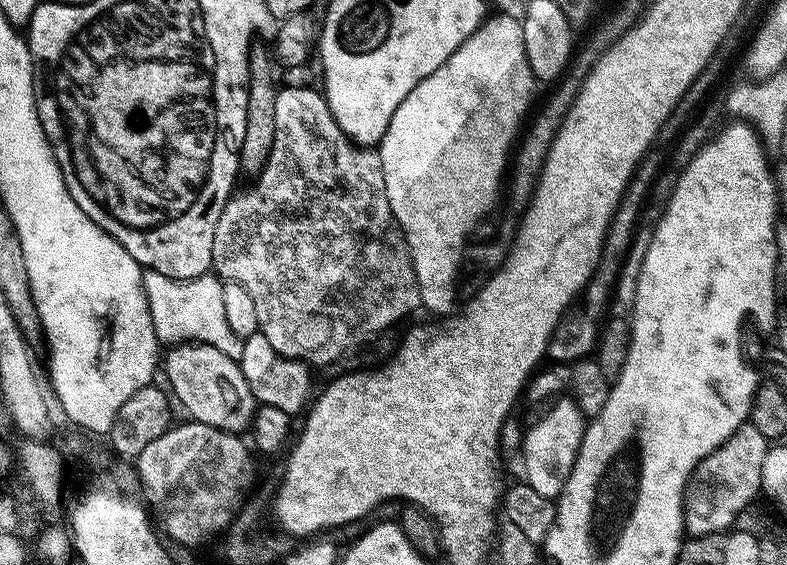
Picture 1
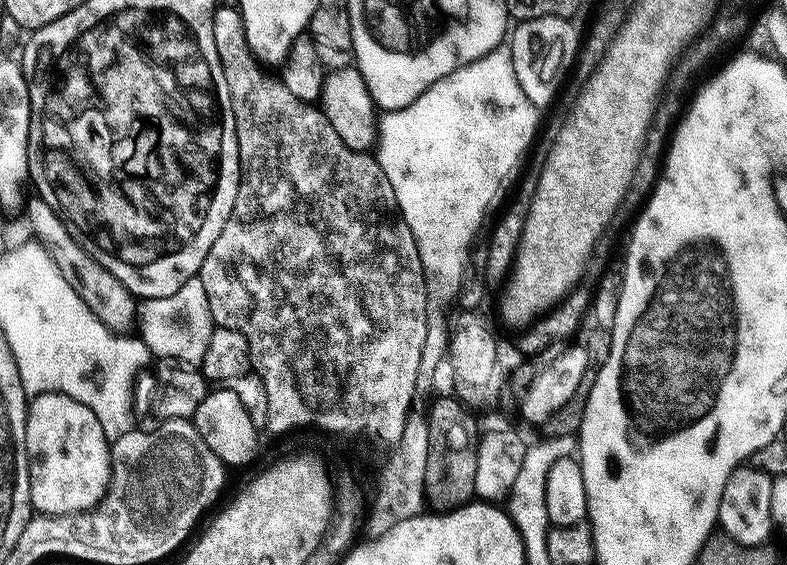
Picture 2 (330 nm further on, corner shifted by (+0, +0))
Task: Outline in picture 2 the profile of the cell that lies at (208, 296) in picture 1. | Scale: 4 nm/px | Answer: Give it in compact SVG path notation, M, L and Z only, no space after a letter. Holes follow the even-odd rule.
M199 278L186 281L166 298L140 300L134 312L134 320L137 325L140 323L139 339L143 340L153 357L160 356L156 358L196 366L206 354L206 346L210 346L214 325L206 302L206 290L202 290Z

